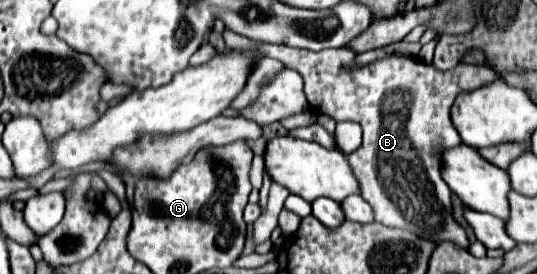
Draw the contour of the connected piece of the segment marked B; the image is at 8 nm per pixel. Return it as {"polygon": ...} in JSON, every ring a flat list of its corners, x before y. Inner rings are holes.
{"polygon":[[224,31,224,41,228,49,260,49,268,57,274,57,282,61,286,67,298,71,304,79,304,93,312,109,316,109,320,115,328,115,334,121,354,121,360,123,364,129,364,141,362,145,348,155,348,163,352,167,352,173,360,185,360,195,372,205,374,219,398,229,414,231,418,237,430,239,430,241,452,241,462,247,468,247,468,239,464,229,454,221,452,217,452,205,450,205,450,189,444,183,440,175,440,155,448,147,454,147,460,143,460,135,456,133,452,119,450,119,450,107,460,91,470,91,476,87,482,87,484,83,494,81,498,75,490,71,488,67,478,65,458,65,450,71,438,71,434,67,420,67,424,65,418,59,406,59,406,57,386,57,376,63,370,63,356,71,346,71,344,65,350,65,354,59,354,53,350,49,324,49,324,51,308,51,308,49,294,49,286,45,270,45,270,43,256,43,242,35,236,35,232,31]]}

